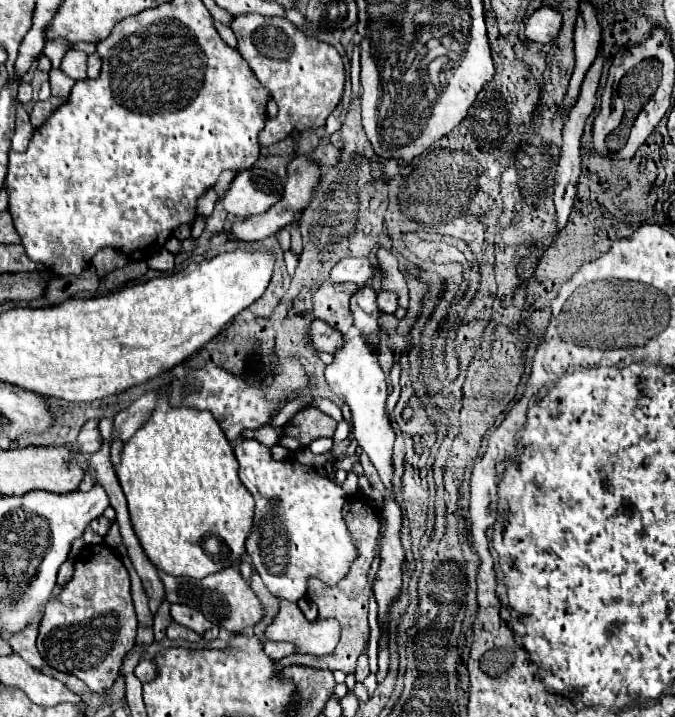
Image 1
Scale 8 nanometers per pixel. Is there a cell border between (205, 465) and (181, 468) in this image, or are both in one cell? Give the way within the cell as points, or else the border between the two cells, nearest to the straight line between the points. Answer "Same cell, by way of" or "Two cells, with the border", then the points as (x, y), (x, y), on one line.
Same cell, by way of (193, 464)

